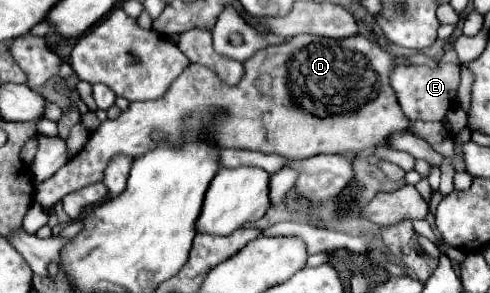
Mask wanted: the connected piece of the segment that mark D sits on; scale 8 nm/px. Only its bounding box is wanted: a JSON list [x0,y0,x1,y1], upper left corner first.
[35,35,409,209]

